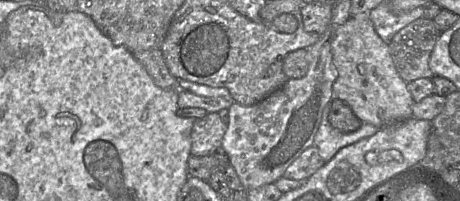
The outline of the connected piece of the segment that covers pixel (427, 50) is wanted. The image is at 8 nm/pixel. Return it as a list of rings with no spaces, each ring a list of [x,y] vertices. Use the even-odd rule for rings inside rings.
[[[421,17],[393,36],[389,43],[390,54],[398,74],[406,83],[434,77],[429,59],[440,33],[433,19]]]

